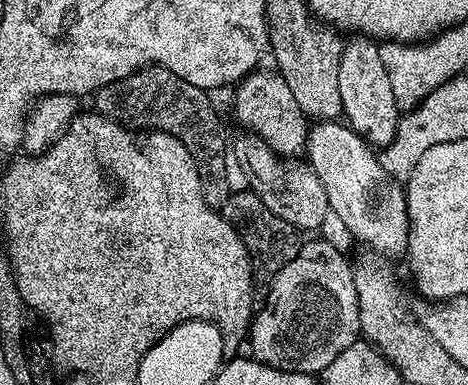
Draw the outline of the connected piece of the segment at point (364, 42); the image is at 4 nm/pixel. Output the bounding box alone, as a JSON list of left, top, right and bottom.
[338,37,401,149]

